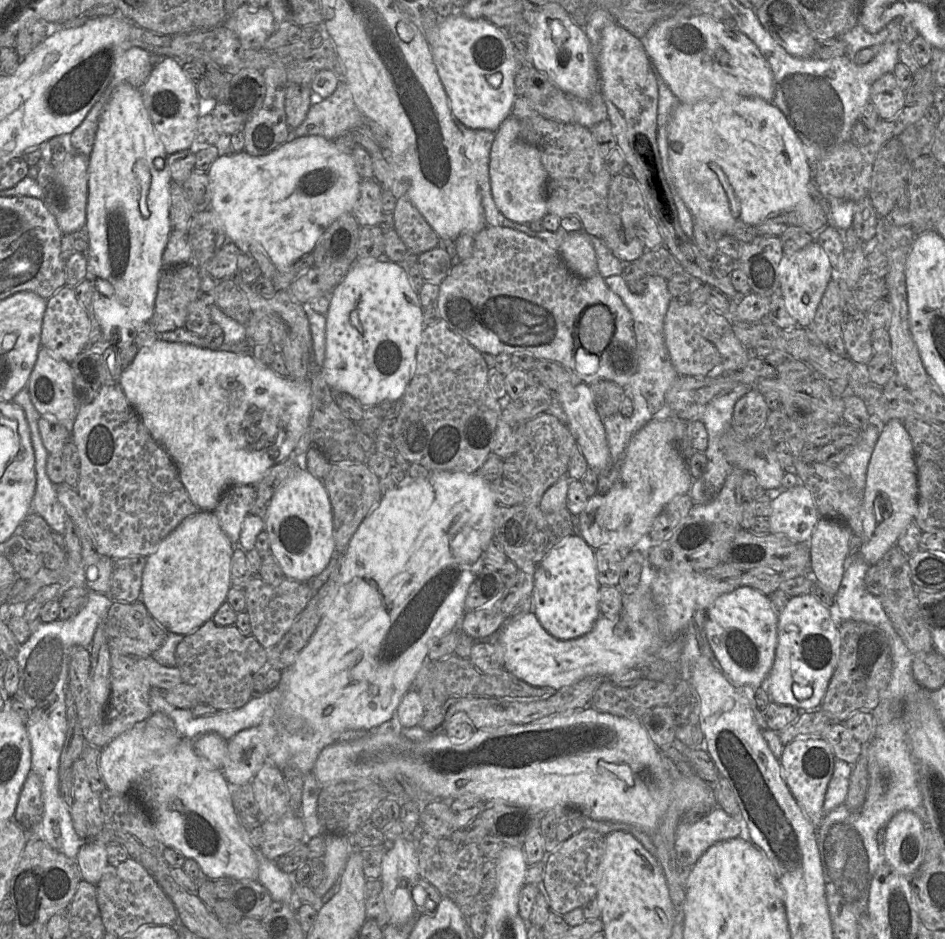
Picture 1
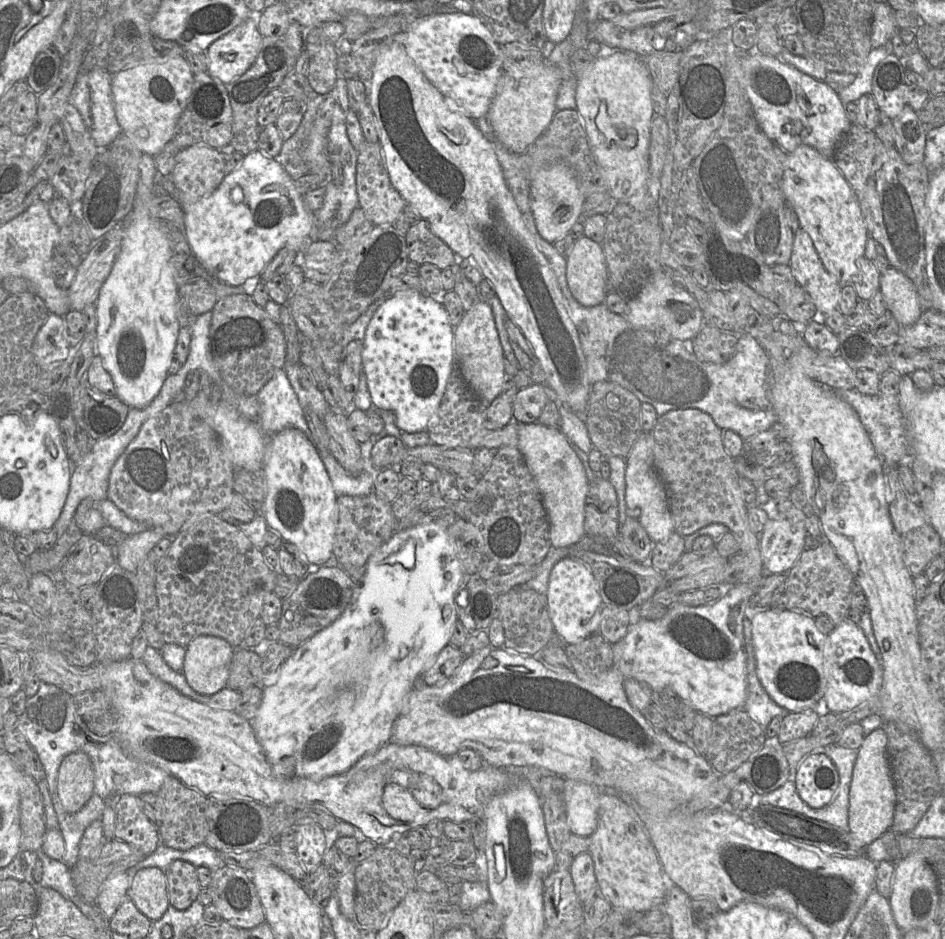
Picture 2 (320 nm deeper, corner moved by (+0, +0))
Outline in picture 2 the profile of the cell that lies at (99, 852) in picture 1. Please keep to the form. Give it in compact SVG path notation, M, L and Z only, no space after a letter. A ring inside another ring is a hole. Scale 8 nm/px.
M127 871L111 875L102 885L96 899L97 908L104 917L110 920L121 905L129 891Z

